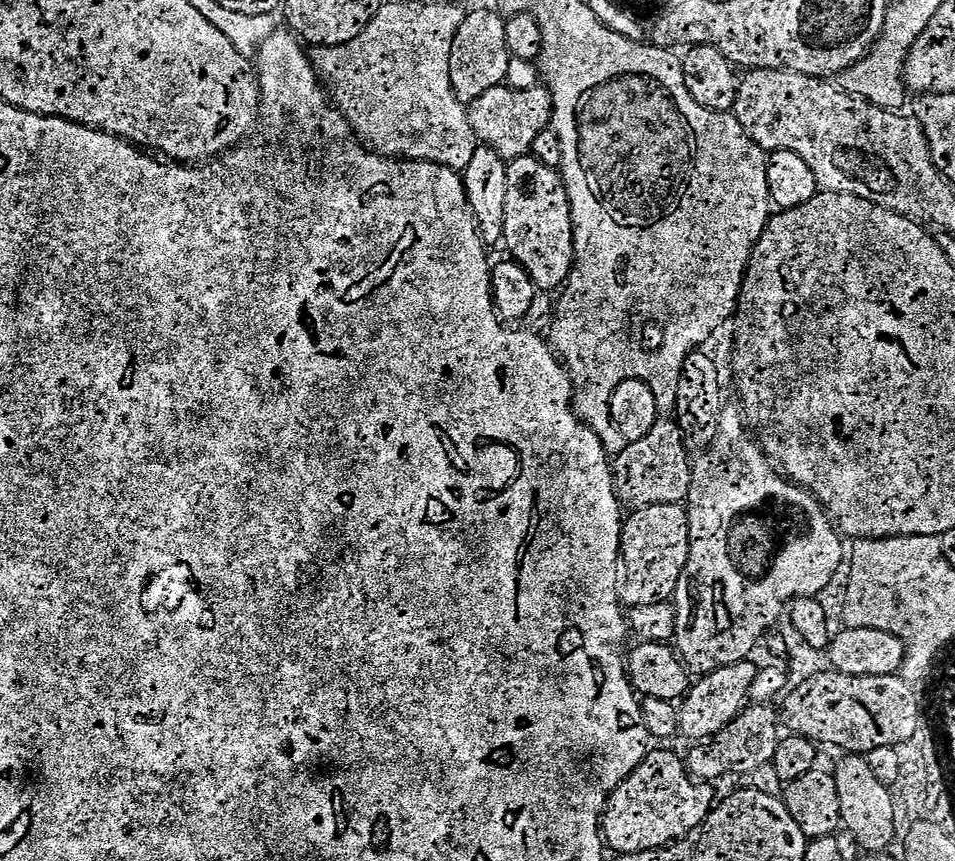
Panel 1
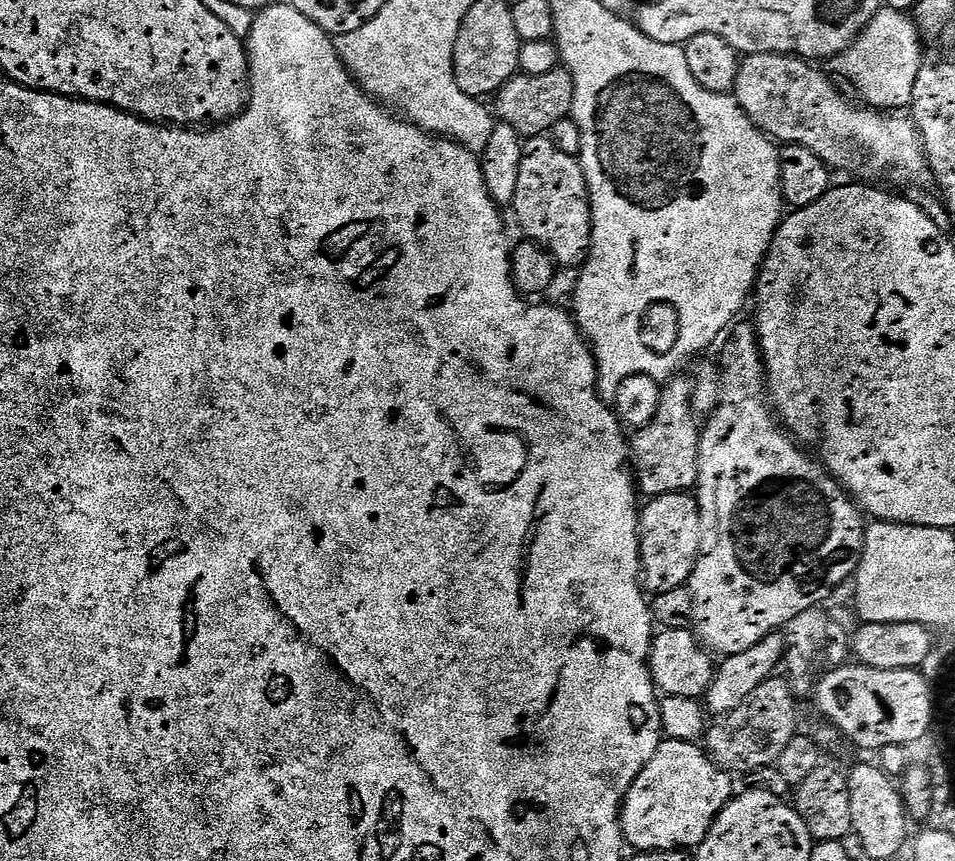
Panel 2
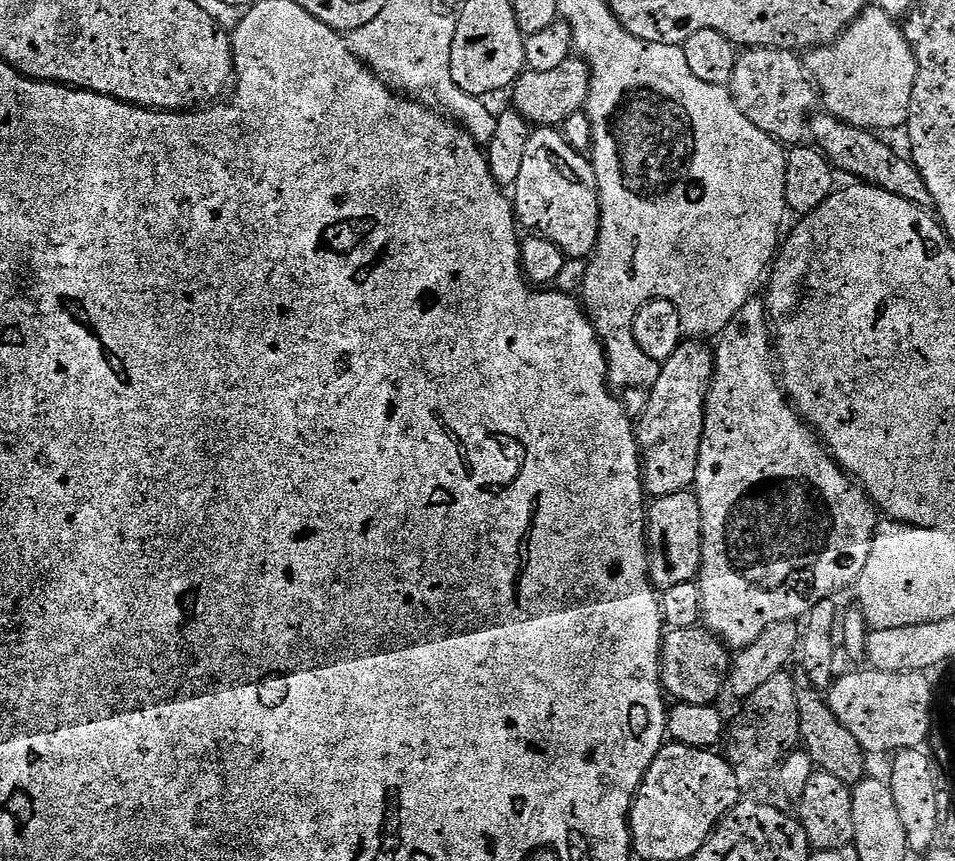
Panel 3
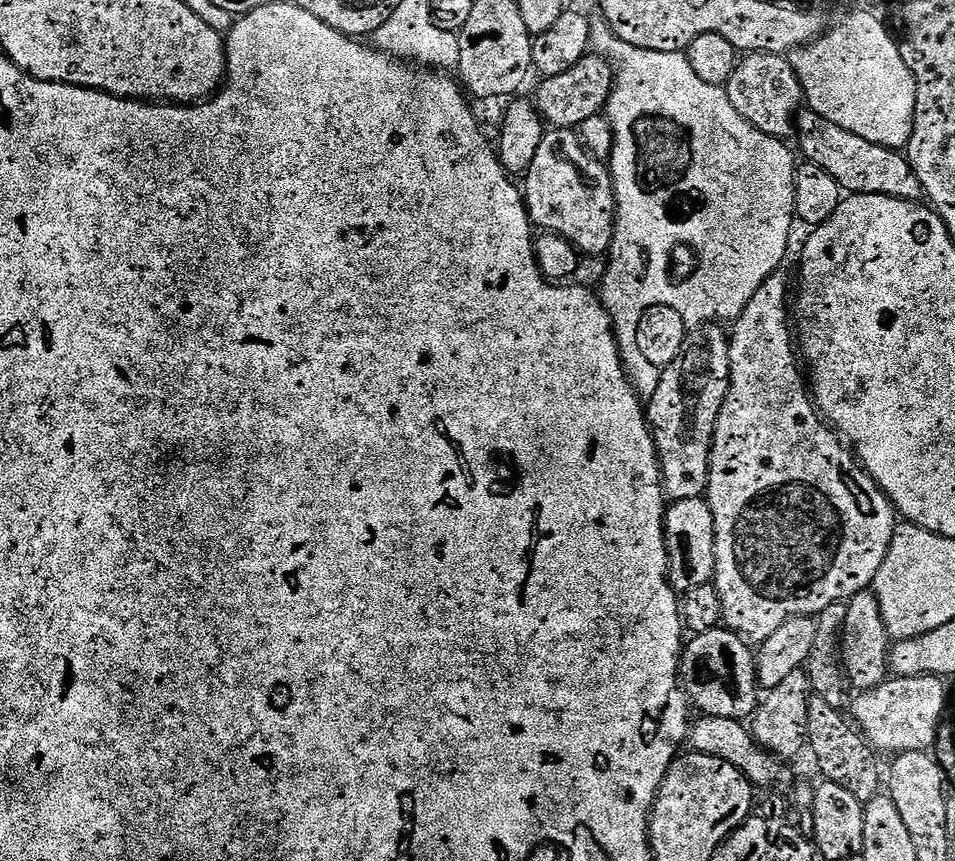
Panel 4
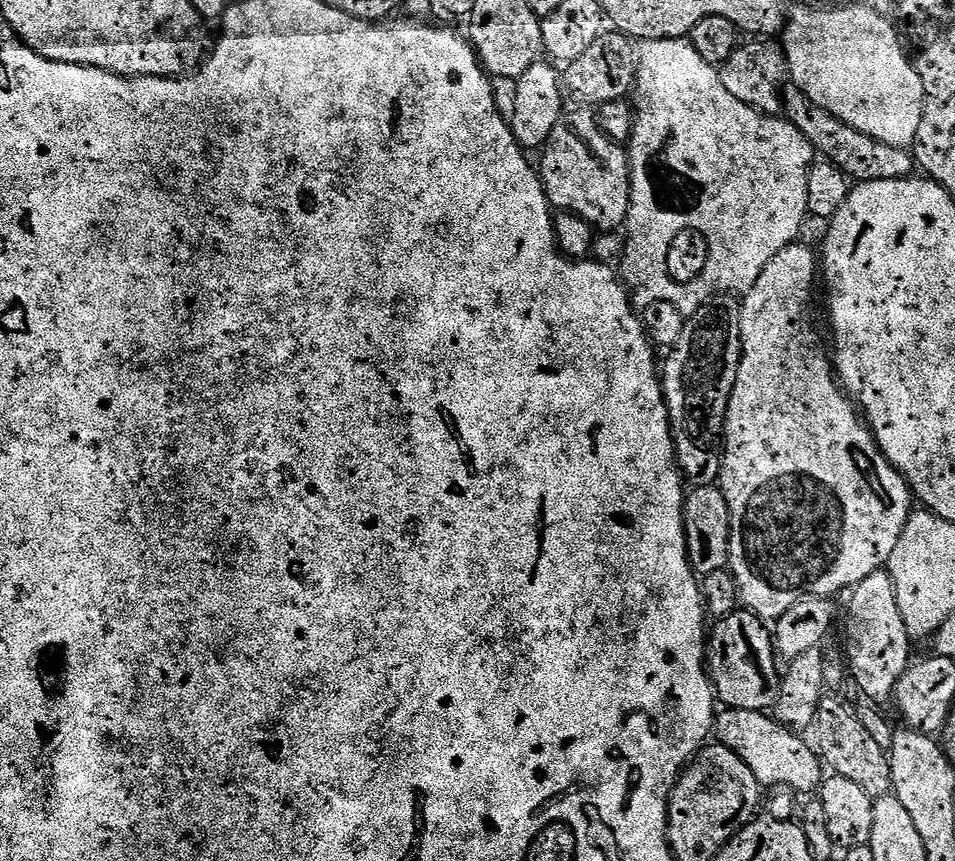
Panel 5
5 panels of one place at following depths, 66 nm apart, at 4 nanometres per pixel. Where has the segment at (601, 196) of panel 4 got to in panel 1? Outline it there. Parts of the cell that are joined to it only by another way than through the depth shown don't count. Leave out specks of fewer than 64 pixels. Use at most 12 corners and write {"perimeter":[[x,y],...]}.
{"perimeter":[[507,165],[502,244],[541,293],[576,258],[561,173]]}

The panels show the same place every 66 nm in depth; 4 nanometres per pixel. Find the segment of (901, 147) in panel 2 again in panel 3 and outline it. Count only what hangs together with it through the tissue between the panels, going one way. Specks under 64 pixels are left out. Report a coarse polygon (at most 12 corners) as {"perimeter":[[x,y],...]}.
{"perimeter":[[750,48],[730,91],[742,115],[788,146],[818,106],[795,51]]}

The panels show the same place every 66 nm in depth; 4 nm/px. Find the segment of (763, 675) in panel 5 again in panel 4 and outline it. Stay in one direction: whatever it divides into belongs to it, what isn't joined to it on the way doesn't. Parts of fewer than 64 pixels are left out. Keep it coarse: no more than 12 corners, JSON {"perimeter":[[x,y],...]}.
{"perimeter":[[727,626],[685,643],[680,679],[705,716],[747,721],[757,661]]}

